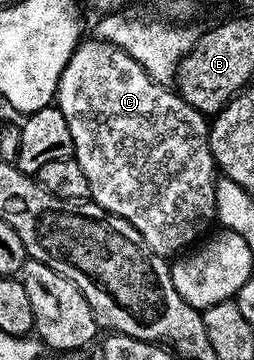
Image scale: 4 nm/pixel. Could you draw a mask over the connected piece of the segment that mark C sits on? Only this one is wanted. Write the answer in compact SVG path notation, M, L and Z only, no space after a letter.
M102 38L94 39L80 43L59 79L57 106L65 114L65 122L69 122L69 134L73 134L73 158L89 178L94 203L125 218L158 256L174 257L217 220L217 169L211 153L208 117L189 106L178 91L158 84L128 52Z

